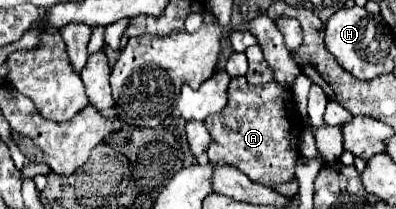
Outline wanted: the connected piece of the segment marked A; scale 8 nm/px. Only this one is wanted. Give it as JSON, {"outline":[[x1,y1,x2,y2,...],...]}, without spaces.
{"outline":[[235,77,229,83,227,95,227,107,205,119,205,127,213,141,207,149,209,163,231,163,255,183,267,187,293,179,295,163,299,159,297,139,303,133,303,119,295,115,291,91,285,91,285,87,279,87,275,81,251,85,247,83,247,77]]}

